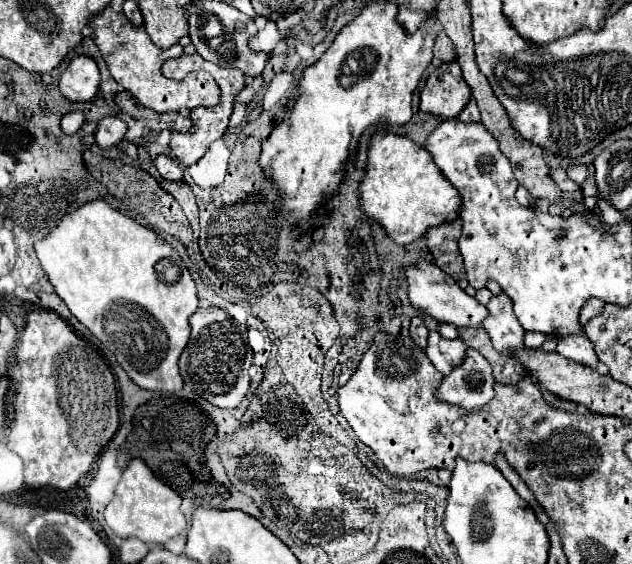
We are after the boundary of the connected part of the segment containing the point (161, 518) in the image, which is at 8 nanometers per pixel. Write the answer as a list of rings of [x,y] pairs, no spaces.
[[[131,459],[115,489],[113,501],[105,507],[105,521],[117,537],[137,537],[145,543],[165,543],[185,531],[185,517],[179,505],[181,497],[157,479],[143,459]]]

